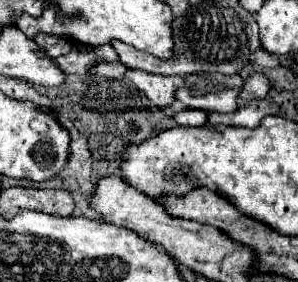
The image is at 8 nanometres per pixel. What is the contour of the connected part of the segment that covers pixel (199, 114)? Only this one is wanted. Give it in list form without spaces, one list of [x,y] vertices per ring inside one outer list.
[[[187,109],[187,111],[181,111],[177,113],[173,119],[177,125],[183,125],[183,127],[201,127],[201,125],[207,125],[207,111],[199,111],[199,109]]]

